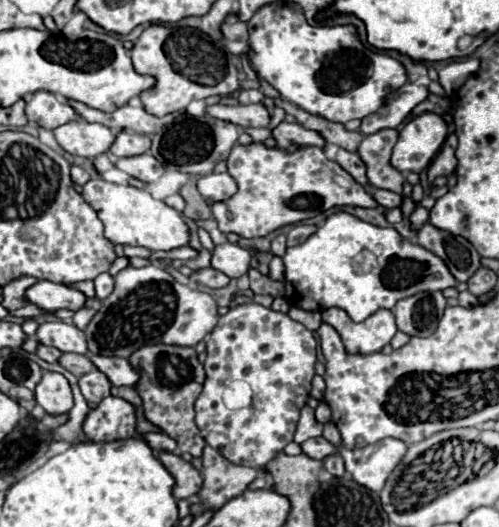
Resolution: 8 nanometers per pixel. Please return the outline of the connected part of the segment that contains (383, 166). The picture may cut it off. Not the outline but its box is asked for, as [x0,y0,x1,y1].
[356,129,404,193]

